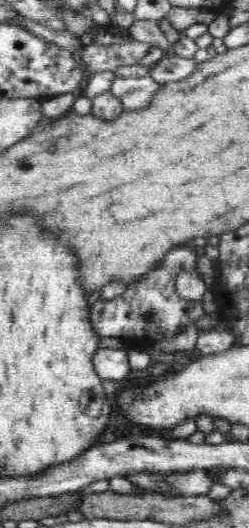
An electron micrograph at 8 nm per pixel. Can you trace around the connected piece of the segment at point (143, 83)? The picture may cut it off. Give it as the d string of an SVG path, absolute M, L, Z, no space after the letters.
M151 75L141 78L115 77L109 91L121 99L125 110L139 110L141 106L145 106L147 102L153 100L153 94L162 86L161 83L157 83L155 79L151 78Z

